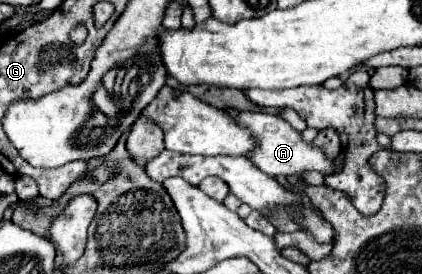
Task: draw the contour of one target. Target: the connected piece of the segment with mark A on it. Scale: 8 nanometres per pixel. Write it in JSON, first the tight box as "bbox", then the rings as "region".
{"bbox":[228,110,338,178],"region":[[[228,110],[240,124],[244,124],[244,128],[252,130],[258,146],[252,152],[250,160],[252,164],[256,164],[264,174],[272,176],[272,178],[288,178],[288,176],[302,176],[306,172],[320,172],[324,176],[330,176],[338,170],[336,162],[332,158],[328,158],[322,148],[316,148],[312,142],[302,140],[302,134],[298,130],[294,130],[286,120],[282,120],[280,116],[274,114],[266,114],[266,112],[236,112],[236,110]]]}

